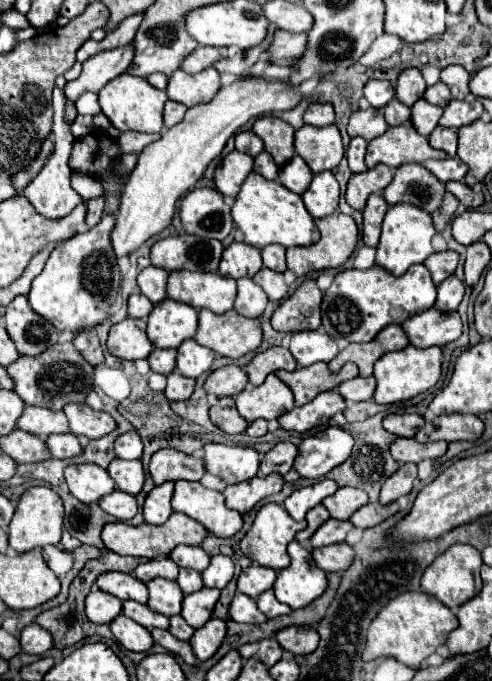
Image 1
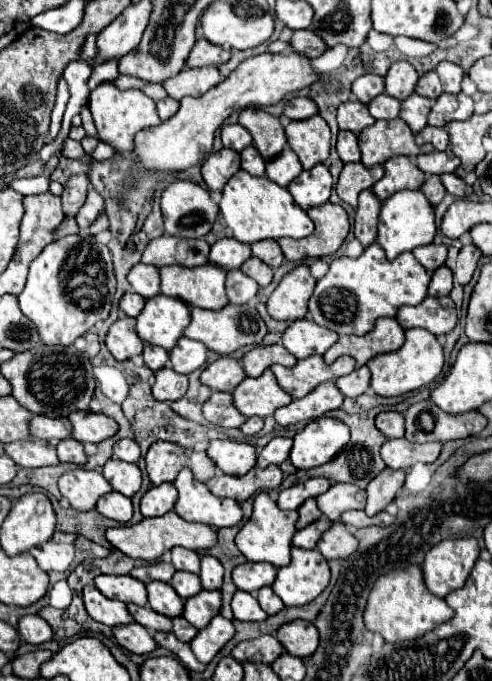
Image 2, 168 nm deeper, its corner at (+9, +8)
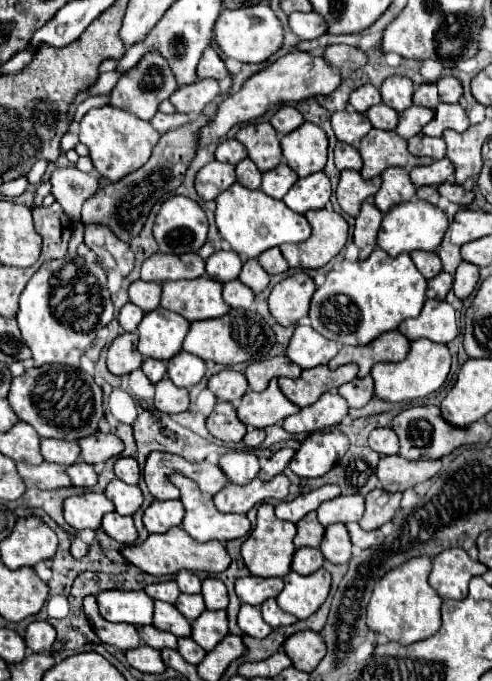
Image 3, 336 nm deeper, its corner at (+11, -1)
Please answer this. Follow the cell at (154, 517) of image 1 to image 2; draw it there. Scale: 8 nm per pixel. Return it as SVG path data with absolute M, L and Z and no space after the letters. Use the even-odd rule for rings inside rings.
M173 483L153 485L141 499L141 513L143 517L159 517L173 509L177 499L177 489Z

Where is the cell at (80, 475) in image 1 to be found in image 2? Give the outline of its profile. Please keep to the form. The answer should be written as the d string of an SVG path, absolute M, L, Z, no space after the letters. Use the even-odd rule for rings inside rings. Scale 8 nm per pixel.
M77 467L73 471L63 473L63 477L59 477L59 491L69 501L71 507L79 511L89 511L95 507L101 495L113 489L107 483L107 479L95 469L89 471L89 469Z

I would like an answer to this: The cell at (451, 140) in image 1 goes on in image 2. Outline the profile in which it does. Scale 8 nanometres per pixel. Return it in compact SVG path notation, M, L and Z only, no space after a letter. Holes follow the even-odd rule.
M427 125L427 127L423 127L423 129L415 135L415 143L417 143L417 145L431 143L437 151L445 151L445 149L449 147L449 133L447 133L447 129L443 129L443 127Z

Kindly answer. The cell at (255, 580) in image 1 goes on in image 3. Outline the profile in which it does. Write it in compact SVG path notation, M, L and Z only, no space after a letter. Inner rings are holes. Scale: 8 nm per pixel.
M247 576L247 578L237 580L235 590L237 590L237 596L241 602L251 604L251 606L261 606L267 598L277 598L277 594L281 594L283 580Z

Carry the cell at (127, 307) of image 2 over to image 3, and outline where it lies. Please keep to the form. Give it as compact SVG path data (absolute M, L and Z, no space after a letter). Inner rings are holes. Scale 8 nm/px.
M127 302L127 304L119 310L119 324L121 324L121 328L123 328L125 332L135 332L137 326L139 326L139 322L143 320L143 316L145 316L145 312L143 312L139 306Z

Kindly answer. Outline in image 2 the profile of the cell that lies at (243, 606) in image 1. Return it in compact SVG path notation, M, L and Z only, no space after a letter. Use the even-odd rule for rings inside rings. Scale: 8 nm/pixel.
M237 591L231 599L231 609L235 619L239 621L263 621L267 619L267 613L259 607L257 599L251 593Z

